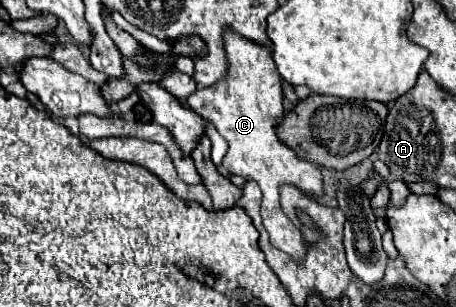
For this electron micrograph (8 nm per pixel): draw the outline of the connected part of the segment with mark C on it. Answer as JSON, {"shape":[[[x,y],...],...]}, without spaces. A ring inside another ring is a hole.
{"shape":[[[226,31],[224,47],[230,63],[226,79],[214,83],[212,87],[200,87],[188,97],[188,105],[194,113],[212,121],[218,133],[226,139],[228,153],[222,165],[230,173],[256,181],[260,185],[264,195],[262,219],[266,231],[270,233],[270,243],[288,253],[294,261],[304,261],[308,253],[308,243],[304,241],[300,229],[294,227],[294,223],[280,207],[280,185],[294,185],[308,197],[322,197],[324,185],[320,167],[296,157],[296,153],[290,151],[276,135],[276,127],[284,117],[284,95],[280,89],[280,75],[270,57],[270,49],[256,45],[254,41],[234,31]]]}

